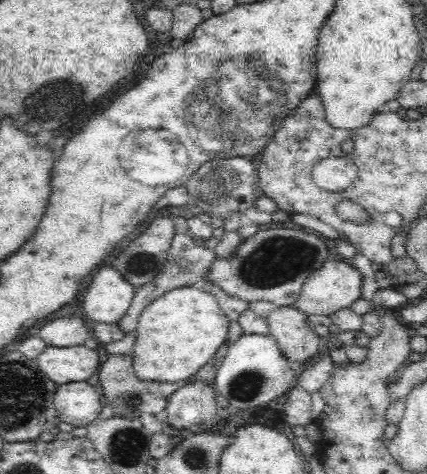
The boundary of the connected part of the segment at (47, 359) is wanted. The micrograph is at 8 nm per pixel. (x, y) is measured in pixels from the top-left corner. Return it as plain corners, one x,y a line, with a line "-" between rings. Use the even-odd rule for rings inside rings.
46,347
37,356
41,371
57,384
85,382
99,370
99,352
88,347

